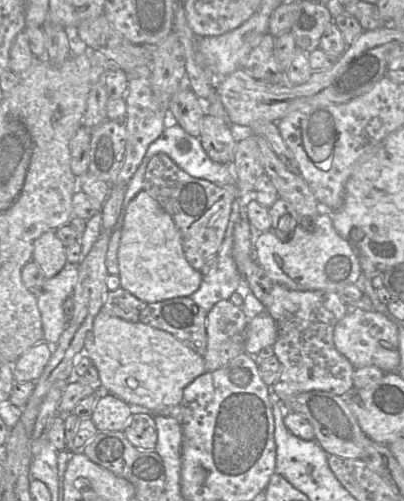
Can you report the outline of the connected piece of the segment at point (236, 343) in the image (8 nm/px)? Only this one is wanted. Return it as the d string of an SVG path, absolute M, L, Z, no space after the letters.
M229 299L213 306L207 313L206 322L206 371L218 370L245 352L247 327L248 319L243 309Z

